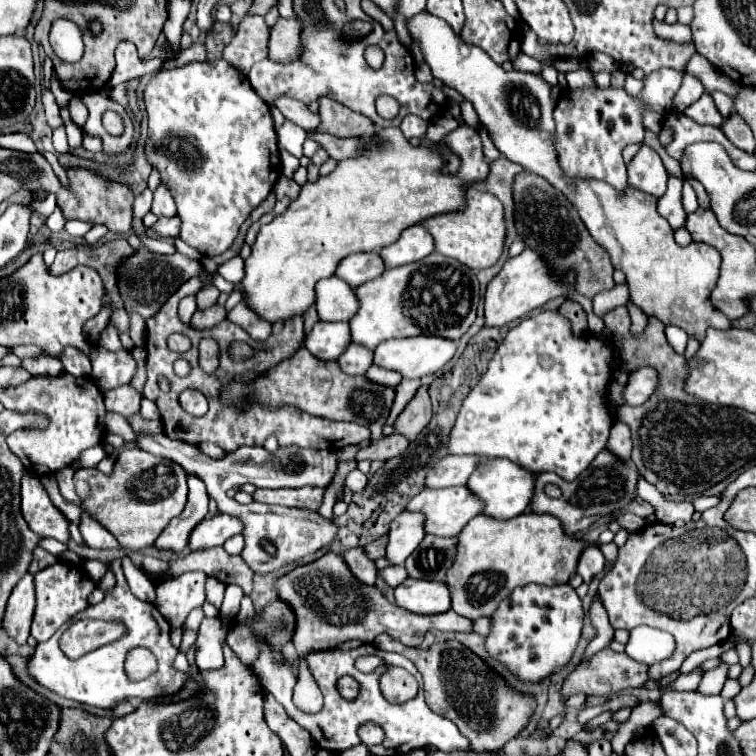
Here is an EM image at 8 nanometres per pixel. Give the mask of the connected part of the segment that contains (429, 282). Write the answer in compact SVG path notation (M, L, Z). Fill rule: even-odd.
M431 253L419 263L385 269L377 279L357 287L355 295L359 301L359 311L349 321L351 343L373 351L385 339L415 337L423 333L459 341L459 337L475 321L479 281L463 263L439 253Z

